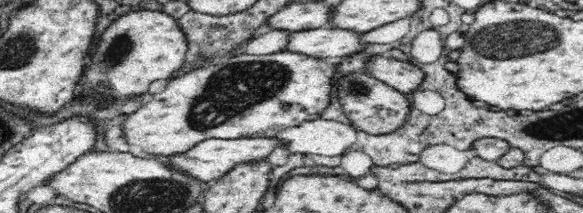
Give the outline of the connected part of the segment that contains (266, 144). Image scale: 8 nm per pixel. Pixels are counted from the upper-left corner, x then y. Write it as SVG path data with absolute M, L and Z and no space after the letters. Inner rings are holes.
M240 138L240 139L223 139L223 140L215 140L215 139L209 139L209 140L202 140L201 142L198 142L195 144L193 148L190 148L187 152L182 152L181 154L177 153L171 156L166 156L166 157L161 157L161 156L156 156L161 158L170 168L172 168L175 172L178 172L179 174L186 174L187 176L192 176L192 178L196 178L197 180L200 180L203 182L205 185L209 185L210 183L216 181L219 177L222 177L226 172L229 172L232 168L235 168L235 165L238 164L243 164L243 163L254 163L255 161L267 161L267 157L269 154L271 154L271 151L275 146L281 146L280 142L275 138Z

